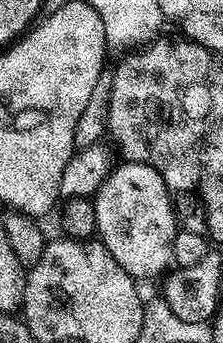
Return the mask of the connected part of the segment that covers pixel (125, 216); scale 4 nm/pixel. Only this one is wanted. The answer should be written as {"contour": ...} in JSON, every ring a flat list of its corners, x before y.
{"contour":[[128,161,120,165,110,170,95,196,99,241,134,280,164,276,173,263,173,242,179,230,171,192,155,168]]}

